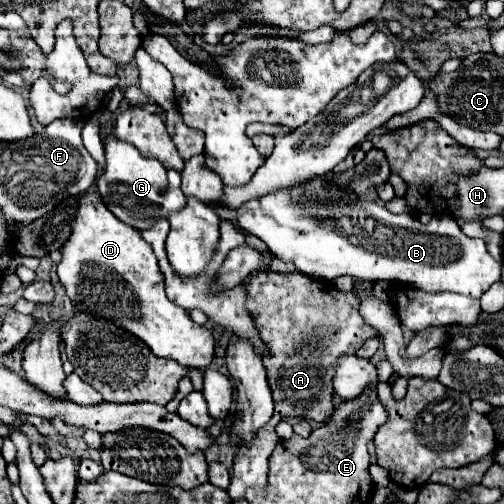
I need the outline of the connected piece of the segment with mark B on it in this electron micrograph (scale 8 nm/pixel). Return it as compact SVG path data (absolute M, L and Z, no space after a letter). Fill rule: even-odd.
M312 179L298 187L246 201L236 213L238 225L244 231L260 237L276 257L292 261L298 271L308 277L330 281L340 275L350 275L370 283L392 281L414 285L424 291L454 291L474 299L480 299L480 295L500 279L500 263L494 261L492 255L486 251L486 243L482 239L466 237L448 213L434 215L428 225L422 225L416 217L408 213L394 215L388 209L376 205L372 199L364 199L338 187L326 185L324 179ZM442 257L448 257L448 263L444 263Z

